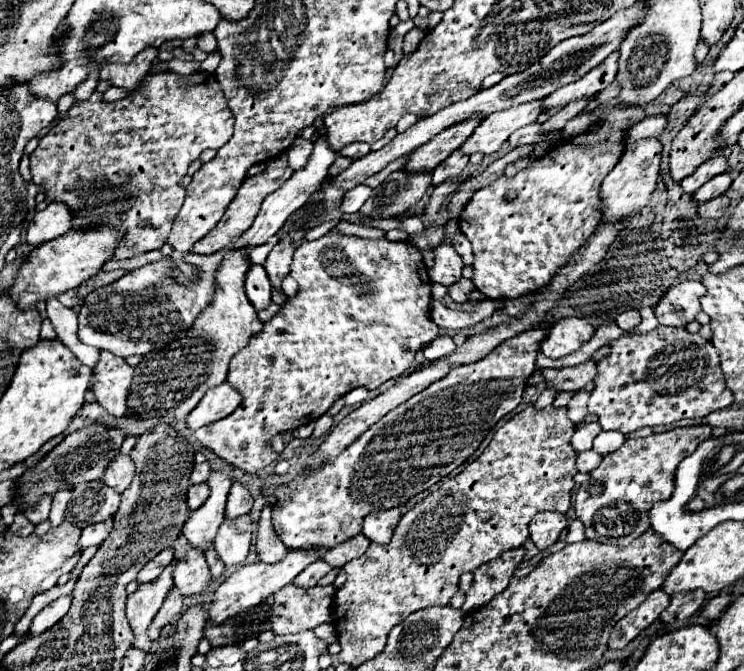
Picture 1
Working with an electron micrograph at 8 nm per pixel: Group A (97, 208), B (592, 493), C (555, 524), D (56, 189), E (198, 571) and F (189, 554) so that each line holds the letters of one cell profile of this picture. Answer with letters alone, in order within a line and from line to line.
A D
B
C
E F

